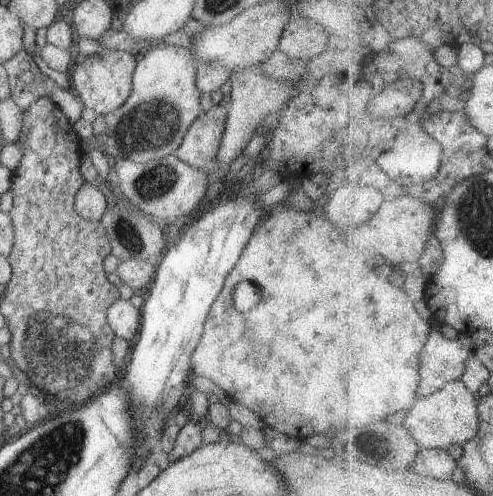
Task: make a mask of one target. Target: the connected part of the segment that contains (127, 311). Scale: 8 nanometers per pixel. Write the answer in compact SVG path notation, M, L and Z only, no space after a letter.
M124 299L114 301L106 311L106 322L115 337L131 340L138 335L140 310Z

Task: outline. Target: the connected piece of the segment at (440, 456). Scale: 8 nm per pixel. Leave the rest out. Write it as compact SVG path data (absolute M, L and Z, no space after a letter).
M421 450L413 470L419 472L421 476L431 476L431 478L451 478L451 474L458 468L458 461L447 452L447 450Z

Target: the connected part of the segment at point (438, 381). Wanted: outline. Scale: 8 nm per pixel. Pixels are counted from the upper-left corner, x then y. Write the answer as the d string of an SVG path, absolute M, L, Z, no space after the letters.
M433 330L421 354L420 397L442 390L449 382L462 380L474 348L467 349L461 340L447 340L439 330Z

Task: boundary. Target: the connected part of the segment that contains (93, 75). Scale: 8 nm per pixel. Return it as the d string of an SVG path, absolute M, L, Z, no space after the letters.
M100 49L92 56L85 57L81 64L72 65L69 86L79 96L81 103L98 115L105 115L121 106L130 94L132 73L136 66L138 52Z

